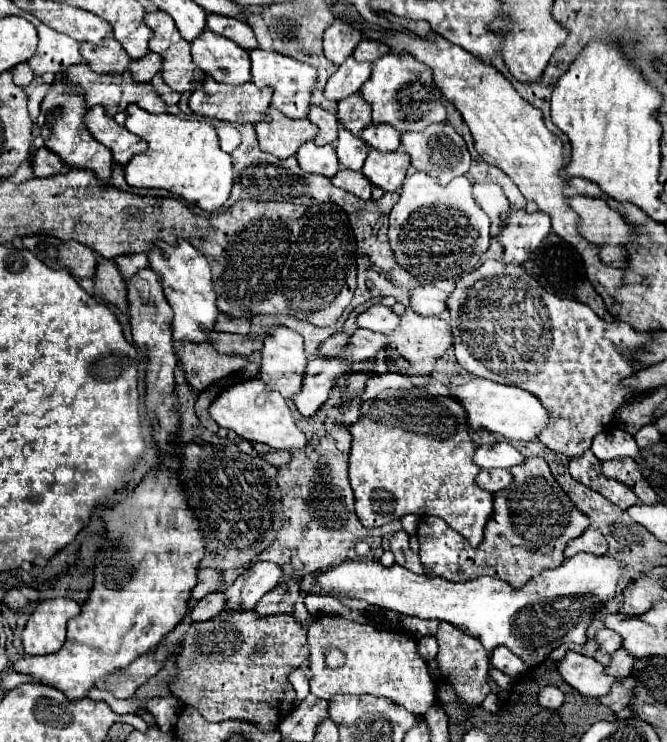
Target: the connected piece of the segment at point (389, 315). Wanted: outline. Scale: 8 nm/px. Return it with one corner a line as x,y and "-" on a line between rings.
372,304
368,310
364,310
362,314
358,314
358,328
366,328
372,332
380,332
380,334
390,334
396,326
398,326
400,316
394,314
390,308
382,306
382,304

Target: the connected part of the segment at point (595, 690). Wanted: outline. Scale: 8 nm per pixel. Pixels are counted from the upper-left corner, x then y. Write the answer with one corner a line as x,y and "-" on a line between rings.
568,650
558,662
558,672
574,690
594,698
608,694
610,686
616,682
616,678
606,676
602,664
598,664
594,658
572,650

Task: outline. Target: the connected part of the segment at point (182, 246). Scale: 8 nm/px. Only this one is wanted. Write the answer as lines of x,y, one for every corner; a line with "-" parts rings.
180,238
176,246
168,246
164,242
156,244
148,252
148,268
160,276
164,296
174,310
174,318
172,318
174,340
206,342
206,330
212,330
218,316
208,260
192,244

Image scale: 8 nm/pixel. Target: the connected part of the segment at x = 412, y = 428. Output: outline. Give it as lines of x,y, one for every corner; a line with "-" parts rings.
420,390
420,398
416,400
412,400
408,392
390,400
372,398
360,404
358,422
350,424
348,432
352,434
350,484
356,500
356,516
364,528
384,526
406,514
440,516
450,528
462,534
472,548
482,542
484,526
492,514
492,494
476,484
480,472
472,460
476,444
466,432
466,416
462,416
460,404
454,404
448,396
428,396
424,390

